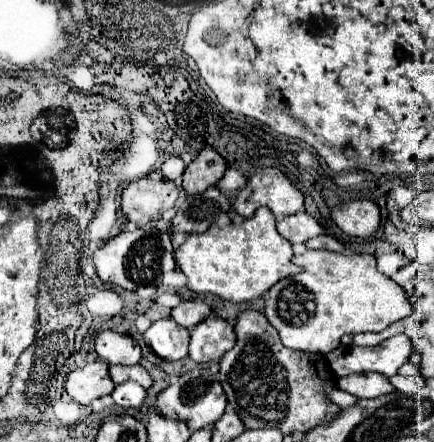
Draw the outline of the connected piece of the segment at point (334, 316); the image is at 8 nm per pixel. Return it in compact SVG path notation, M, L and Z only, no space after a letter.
M308 250L300 256L294 256L294 264L302 266L304 272L288 276L274 284L268 290L266 300L266 318L278 330L280 340L286 348L328 354L340 346L340 338L344 334L360 334L360 332L380 332L390 324L406 318L412 312L412 304L406 300L406 294L390 280L386 274L378 272L376 258L370 254L336 254L328 250Z

